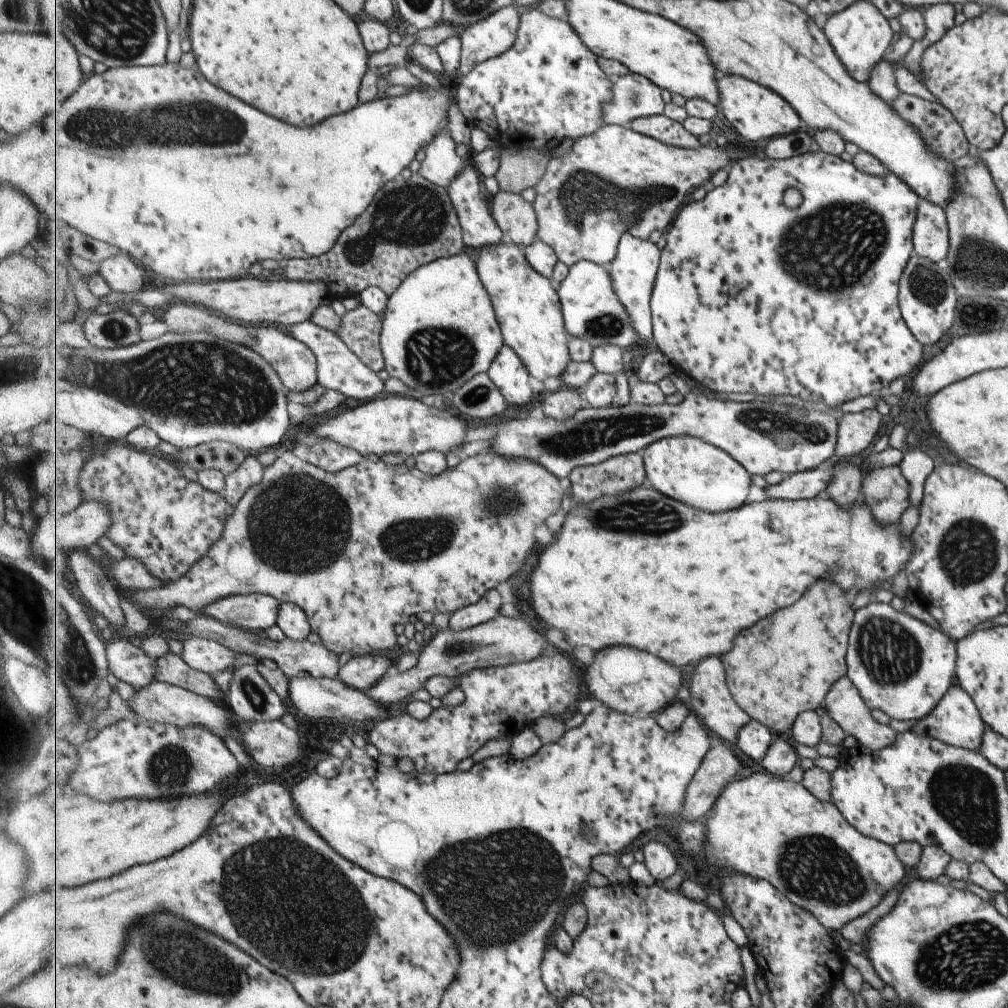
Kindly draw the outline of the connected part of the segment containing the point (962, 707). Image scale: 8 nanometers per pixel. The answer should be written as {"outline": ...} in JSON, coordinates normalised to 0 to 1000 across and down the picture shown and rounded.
{"outline":[[[945,678],[933,692],[919,711],[916,711],[902,725],[927,732],[940,739],[969,745],[976,726],[976,716],[973,714],[967,697],[963,691],[949,679]]]}

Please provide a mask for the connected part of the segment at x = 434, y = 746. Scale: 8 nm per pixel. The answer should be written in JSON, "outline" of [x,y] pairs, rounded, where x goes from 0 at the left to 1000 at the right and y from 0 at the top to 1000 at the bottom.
{"outline":[[[553,649],[553,651],[538,650],[530,656],[513,658],[502,662],[485,662],[484,664],[471,664],[463,668],[456,675],[456,680],[462,688],[461,696],[455,700],[439,699],[432,703],[424,714],[416,714],[405,706],[372,718],[366,729],[366,736],[370,738],[376,748],[391,748],[396,752],[410,754],[416,767],[441,768],[451,766],[455,756],[468,750],[488,732],[511,730],[519,723],[523,723],[525,716],[535,714],[541,709],[549,709],[555,712],[558,707],[570,696],[574,683],[570,683],[570,669],[568,659]]]}

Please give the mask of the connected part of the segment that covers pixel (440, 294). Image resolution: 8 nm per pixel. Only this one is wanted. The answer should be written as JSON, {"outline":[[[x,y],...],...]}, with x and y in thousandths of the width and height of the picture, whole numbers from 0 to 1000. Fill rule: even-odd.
{"outline":[[[465,247],[456,253],[437,256],[436,258],[423,262],[422,264],[412,268],[412,270],[409,270],[397,282],[397,286],[387,294],[385,305],[380,312],[380,315],[381,323],[377,338],[383,361],[382,367],[388,374],[398,377],[405,383],[405,385],[414,387],[414,389],[407,389],[410,392],[418,391],[418,393],[432,393],[432,391],[438,391],[444,396],[445,393],[452,387],[455,387],[461,379],[465,379],[465,376],[468,376],[475,370],[484,370],[488,365],[489,358],[492,357],[496,347],[499,343],[501,343],[499,327],[495,320],[495,315],[492,313],[492,307],[489,304],[488,296],[484,291],[480,280],[477,278],[475,268],[472,263],[471,251]]]}

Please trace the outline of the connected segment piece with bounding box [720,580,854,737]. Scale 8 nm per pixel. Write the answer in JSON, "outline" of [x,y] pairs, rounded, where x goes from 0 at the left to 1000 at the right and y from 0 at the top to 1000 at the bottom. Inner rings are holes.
{"outline":[[[813,575],[811,581],[807,581],[795,597],[787,599],[785,603],[773,605],[771,609],[733,629],[731,641],[723,649],[714,651],[721,666],[723,683],[730,695],[746,713],[760,718],[770,730],[784,730],[791,710],[799,704],[813,701],[824,679],[840,668],[838,651],[845,621],[844,611],[847,609],[842,599],[838,599],[838,589],[828,579]]]}

